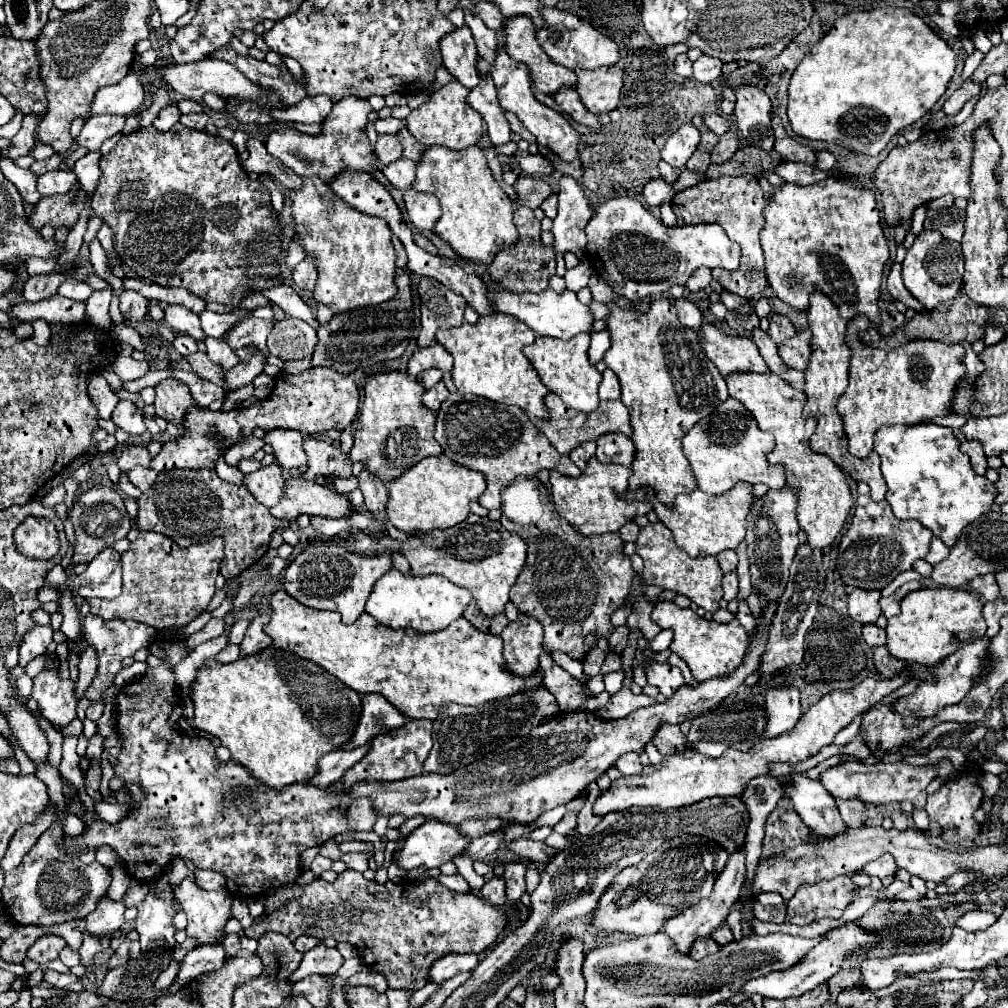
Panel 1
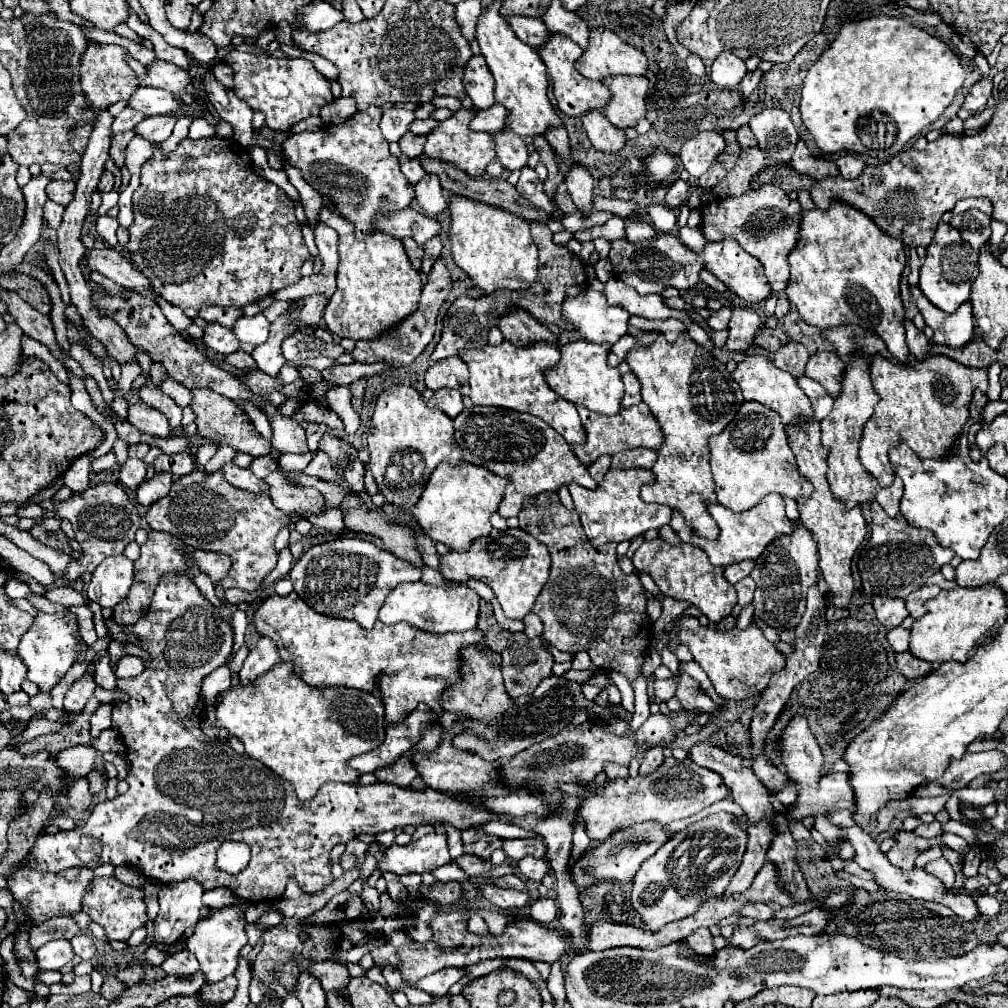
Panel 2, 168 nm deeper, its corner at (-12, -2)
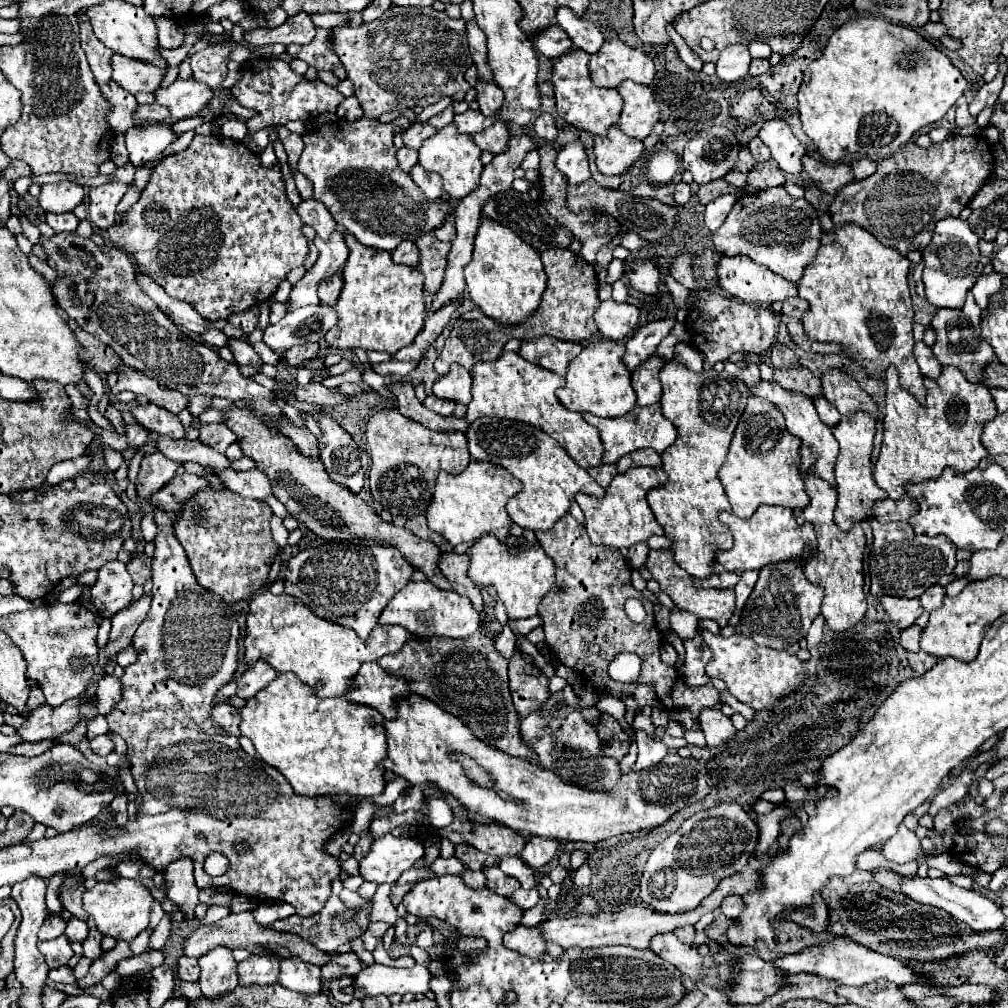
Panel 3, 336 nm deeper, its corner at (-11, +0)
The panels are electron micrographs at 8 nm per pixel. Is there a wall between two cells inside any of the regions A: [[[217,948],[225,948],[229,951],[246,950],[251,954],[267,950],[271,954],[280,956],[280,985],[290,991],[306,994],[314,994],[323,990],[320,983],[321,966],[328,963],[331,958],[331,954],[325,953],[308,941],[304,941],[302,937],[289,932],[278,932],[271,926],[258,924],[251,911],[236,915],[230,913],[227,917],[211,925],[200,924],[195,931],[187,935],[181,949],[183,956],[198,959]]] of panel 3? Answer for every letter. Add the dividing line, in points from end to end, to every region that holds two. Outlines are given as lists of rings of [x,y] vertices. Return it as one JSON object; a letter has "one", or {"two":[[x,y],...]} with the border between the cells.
{"A":{"two":[[281,958],[287,955],[299,956],[307,962],[320,966]]}}

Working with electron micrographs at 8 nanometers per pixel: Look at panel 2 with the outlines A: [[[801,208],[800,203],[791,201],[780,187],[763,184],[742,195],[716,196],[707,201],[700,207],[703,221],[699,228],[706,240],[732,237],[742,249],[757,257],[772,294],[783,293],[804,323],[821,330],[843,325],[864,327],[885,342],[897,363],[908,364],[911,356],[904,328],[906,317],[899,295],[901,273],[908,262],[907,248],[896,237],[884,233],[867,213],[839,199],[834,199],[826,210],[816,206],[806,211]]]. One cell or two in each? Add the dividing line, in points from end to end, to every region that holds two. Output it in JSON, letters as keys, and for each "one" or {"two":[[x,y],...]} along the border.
{"A":{"two":[[801,209],[797,220],[797,238],[785,260],[788,264],[789,275],[783,292]]}}

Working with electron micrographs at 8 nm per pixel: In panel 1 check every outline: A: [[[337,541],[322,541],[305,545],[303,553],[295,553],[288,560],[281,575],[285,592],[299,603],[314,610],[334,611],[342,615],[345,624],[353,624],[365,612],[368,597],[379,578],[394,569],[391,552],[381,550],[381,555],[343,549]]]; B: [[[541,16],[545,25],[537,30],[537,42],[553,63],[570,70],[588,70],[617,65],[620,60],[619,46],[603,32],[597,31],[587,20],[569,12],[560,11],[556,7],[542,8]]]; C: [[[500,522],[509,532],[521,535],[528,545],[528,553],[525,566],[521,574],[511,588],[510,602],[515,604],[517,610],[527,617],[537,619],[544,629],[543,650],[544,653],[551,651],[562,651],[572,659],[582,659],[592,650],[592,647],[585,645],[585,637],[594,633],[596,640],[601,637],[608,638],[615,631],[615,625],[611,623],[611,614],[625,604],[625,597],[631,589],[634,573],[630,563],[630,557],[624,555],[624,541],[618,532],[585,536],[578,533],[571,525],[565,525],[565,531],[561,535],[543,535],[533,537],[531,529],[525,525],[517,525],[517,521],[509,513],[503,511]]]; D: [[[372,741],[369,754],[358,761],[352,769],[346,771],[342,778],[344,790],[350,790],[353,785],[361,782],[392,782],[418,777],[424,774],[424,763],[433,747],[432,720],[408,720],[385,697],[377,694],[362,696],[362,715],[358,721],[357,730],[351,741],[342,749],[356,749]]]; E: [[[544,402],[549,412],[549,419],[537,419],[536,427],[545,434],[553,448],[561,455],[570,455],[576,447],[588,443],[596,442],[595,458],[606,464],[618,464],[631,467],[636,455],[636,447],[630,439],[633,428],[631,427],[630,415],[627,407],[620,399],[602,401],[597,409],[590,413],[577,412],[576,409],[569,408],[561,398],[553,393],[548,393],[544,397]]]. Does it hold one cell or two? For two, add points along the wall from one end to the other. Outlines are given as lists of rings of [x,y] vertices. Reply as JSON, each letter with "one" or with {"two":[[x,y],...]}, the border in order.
{"A":"one","B":"one","C":"one","D":{"two":[[408,722],[389,732],[377,734],[371,740]]},"E":{"two":[[630,437],[618,432],[608,432],[595,441]]}}

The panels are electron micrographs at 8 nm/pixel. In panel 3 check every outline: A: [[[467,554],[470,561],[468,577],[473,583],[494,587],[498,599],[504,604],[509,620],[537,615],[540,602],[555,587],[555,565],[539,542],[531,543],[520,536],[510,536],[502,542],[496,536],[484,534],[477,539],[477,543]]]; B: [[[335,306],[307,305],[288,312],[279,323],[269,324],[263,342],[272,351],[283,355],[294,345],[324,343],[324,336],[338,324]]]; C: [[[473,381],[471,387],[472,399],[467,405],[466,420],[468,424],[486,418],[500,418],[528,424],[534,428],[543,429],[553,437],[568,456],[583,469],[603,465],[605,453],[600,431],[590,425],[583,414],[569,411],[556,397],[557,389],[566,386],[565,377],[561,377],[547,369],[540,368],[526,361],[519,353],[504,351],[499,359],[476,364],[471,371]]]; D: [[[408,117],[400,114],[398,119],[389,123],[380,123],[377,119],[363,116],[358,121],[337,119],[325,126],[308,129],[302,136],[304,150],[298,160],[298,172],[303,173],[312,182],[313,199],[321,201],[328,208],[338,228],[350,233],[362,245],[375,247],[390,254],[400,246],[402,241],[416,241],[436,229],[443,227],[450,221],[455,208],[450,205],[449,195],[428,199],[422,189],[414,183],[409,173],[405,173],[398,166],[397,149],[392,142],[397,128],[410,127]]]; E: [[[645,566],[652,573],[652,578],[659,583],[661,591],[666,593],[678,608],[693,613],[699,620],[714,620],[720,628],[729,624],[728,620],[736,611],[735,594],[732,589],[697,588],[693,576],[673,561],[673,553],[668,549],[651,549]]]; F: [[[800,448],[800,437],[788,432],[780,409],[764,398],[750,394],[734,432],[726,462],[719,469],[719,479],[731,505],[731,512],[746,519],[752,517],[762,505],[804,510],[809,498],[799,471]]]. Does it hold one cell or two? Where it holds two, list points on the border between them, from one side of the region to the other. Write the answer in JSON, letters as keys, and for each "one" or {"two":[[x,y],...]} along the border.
{"A":"one","B":"one","C":"one","D":"one","E":"one","F":"one"}

